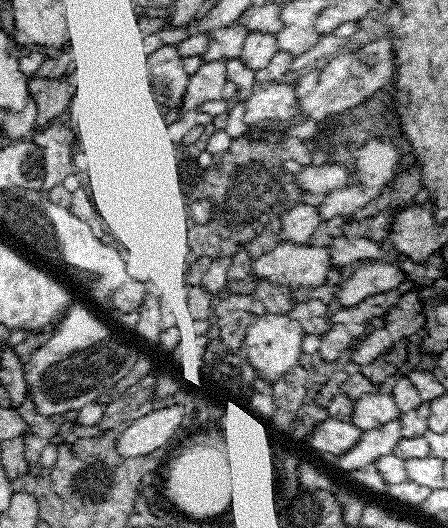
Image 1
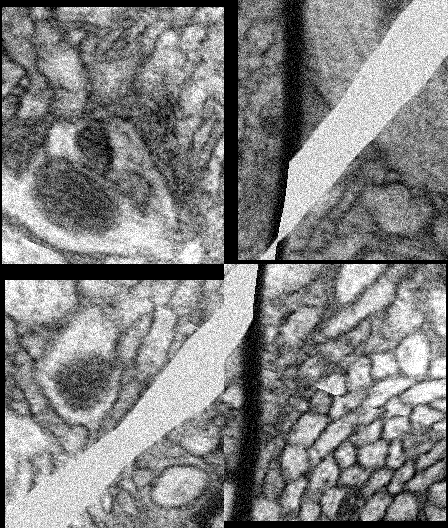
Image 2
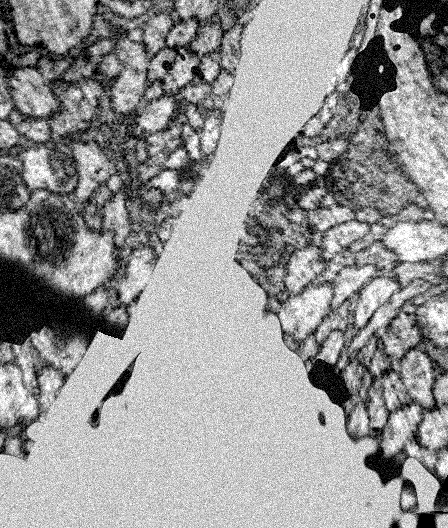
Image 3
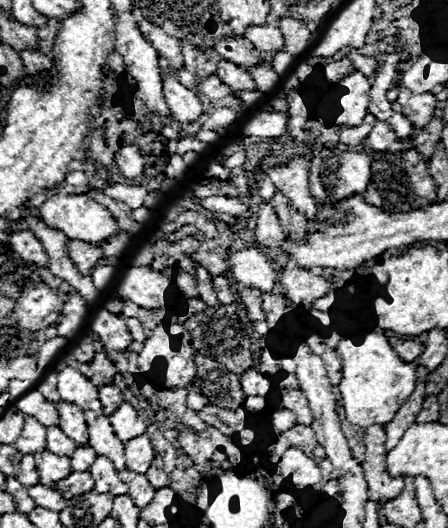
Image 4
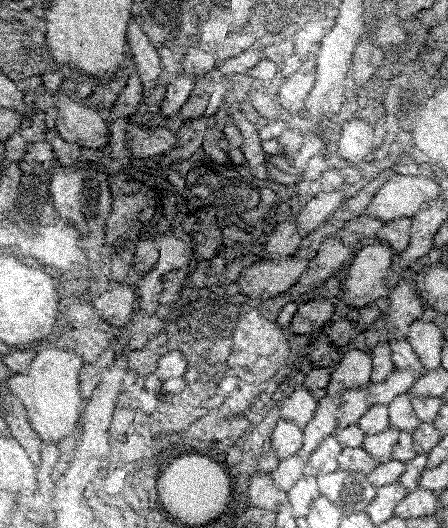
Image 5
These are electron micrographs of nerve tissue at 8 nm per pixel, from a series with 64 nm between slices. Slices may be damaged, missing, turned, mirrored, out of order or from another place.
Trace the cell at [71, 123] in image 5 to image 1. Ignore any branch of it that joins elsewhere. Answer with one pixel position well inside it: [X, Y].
[0, 71]

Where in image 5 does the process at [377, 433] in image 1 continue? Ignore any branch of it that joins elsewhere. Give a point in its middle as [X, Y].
[324, 424]

